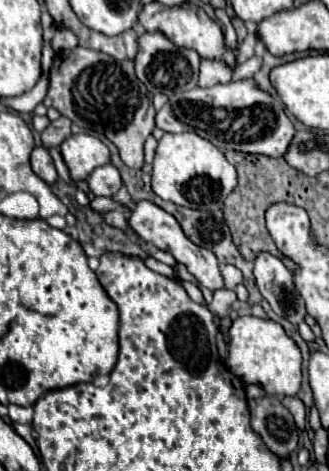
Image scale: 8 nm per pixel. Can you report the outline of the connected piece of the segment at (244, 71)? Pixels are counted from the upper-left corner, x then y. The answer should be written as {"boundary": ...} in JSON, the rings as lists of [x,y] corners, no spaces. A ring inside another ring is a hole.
{"boundary":[[[254,55],[252,59],[248,59],[246,63],[242,63],[240,67],[236,67],[234,71],[234,77],[232,79],[244,79],[244,77],[252,77],[258,69],[262,67],[262,57]]]}

